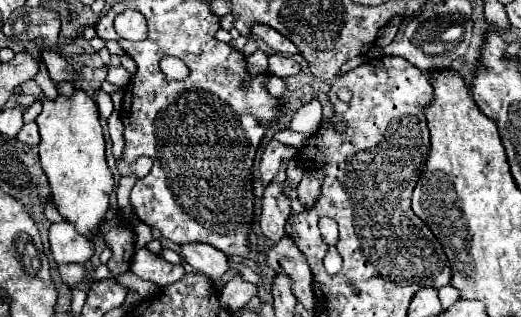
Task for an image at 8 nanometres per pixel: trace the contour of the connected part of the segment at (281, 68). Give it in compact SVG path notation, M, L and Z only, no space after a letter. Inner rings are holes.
M271 55L269 57L269 73L277 75L281 79L297 75L299 69L301 69L299 63L295 59L291 59L291 57L283 57L283 55Z

